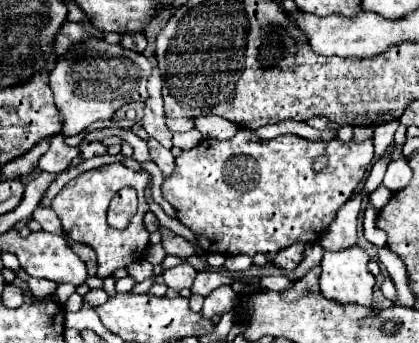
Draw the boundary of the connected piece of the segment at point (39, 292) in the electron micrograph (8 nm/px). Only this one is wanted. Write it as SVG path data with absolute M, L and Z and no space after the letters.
M20 268L17 276L22 280L26 281L31 293L34 297L52 297L55 294L57 283L53 281L48 281L48 283L42 282L41 279L30 277L23 268Z

